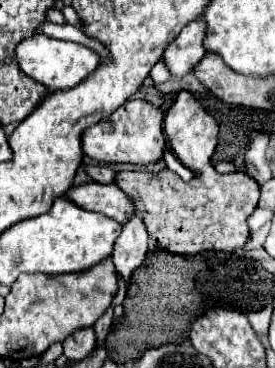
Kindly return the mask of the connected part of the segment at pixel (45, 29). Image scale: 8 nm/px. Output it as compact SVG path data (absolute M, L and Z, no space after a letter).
M45 21L39 26L39 34L45 34L57 39L69 40L83 44L95 50L102 58L109 57L109 51L97 40L87 37L82 31L66 23L64 25L53 24Z

